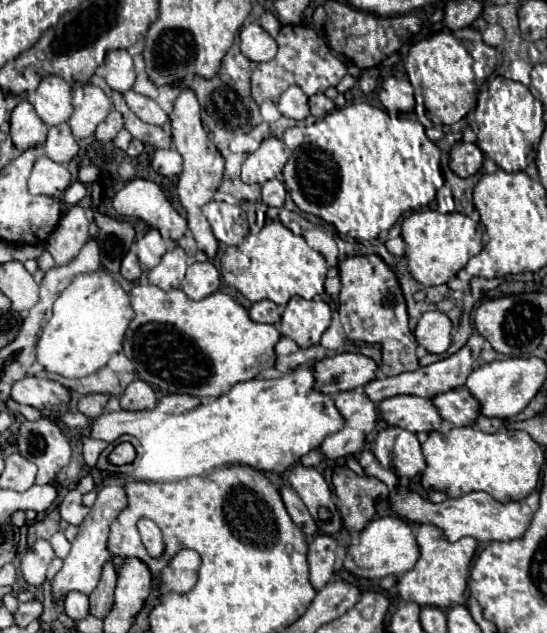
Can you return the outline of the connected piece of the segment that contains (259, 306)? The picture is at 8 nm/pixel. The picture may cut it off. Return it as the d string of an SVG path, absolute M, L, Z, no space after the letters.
M270 300L254 302L250 308L250 318L254 322L266 322L266 324L278 324L280 322L280 310Z

